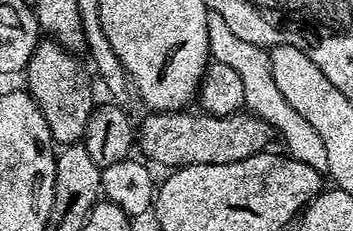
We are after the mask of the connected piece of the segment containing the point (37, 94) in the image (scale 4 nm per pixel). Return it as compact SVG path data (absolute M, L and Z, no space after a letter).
M48 37L36 46L26 68L26 90L38 105L38 109L42 109L42 117L46 117L46 125L50 125L53 144L60 147L68 147L83 140L86 121L90 121L94 106L92 87L88 84L89 72L86 67L84 72L83 65L76 59L79 58L73 52Z

